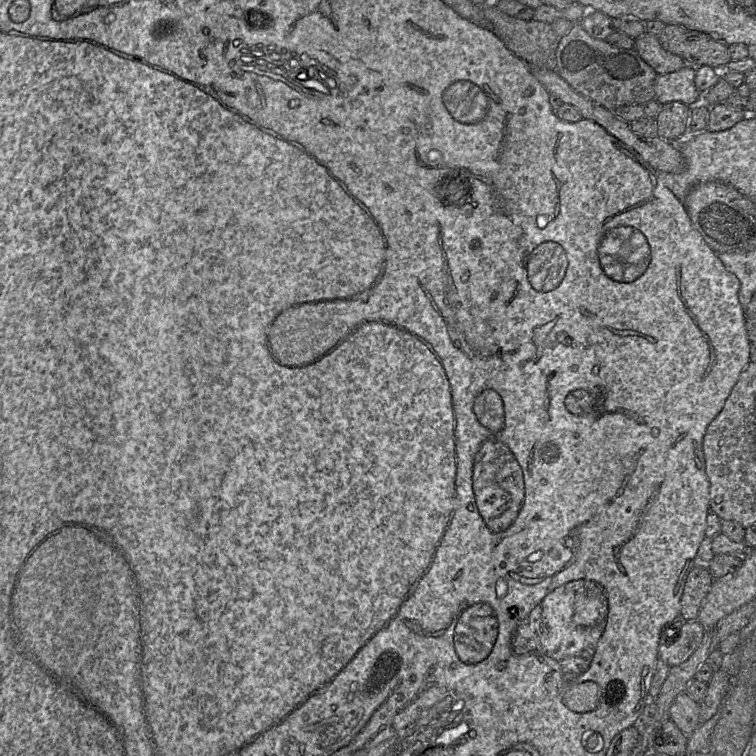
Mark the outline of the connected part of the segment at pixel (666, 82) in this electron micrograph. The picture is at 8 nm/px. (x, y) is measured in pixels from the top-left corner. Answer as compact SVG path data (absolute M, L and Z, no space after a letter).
M685 65L680 70L658 75L655 80L655 100L661 105L681 102L692 107L702 102L702 94L695 86L696 68Z

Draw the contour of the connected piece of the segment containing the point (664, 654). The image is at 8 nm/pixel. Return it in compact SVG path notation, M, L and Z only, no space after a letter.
M687 621L679 629L679 636L668 638L658 648L658 658L669 667L685 662L700 646L705 629L696 621Z

